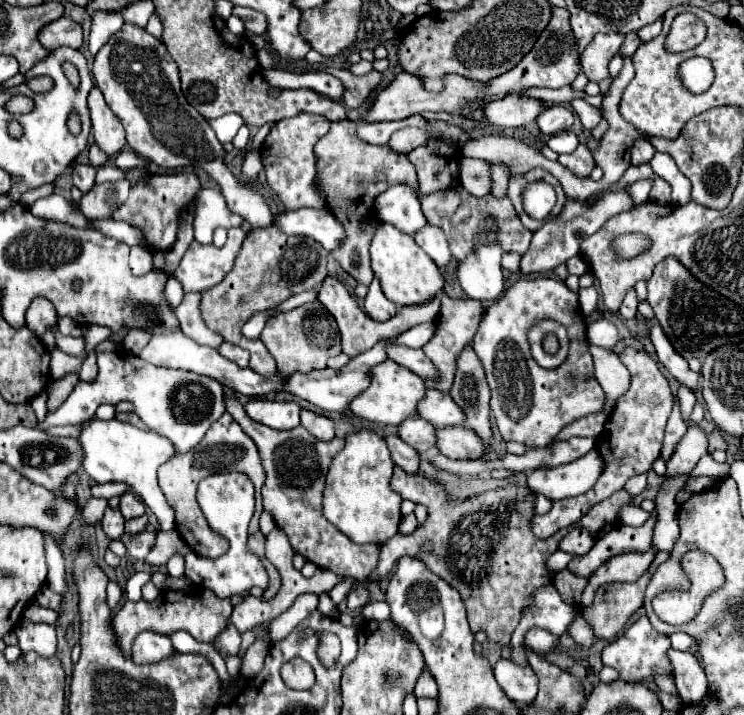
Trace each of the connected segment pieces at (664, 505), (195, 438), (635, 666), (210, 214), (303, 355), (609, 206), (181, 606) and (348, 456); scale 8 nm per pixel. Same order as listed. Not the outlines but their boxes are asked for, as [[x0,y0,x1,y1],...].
[[651,475,689,552],[37,350,225,454],[603,616,671,680],[193,188,245,244],[261,300,341,376],[521,192,633,274],[113,590,231,654],[323,430,401,546]]

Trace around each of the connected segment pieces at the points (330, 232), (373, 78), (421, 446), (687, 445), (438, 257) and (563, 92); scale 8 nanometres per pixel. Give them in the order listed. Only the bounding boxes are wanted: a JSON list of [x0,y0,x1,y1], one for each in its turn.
[[273,208,345,250],[321,66,383,108],[397,416,435,454],[667,426,707,474],[413,224,451,268],[520,85,586,103]]

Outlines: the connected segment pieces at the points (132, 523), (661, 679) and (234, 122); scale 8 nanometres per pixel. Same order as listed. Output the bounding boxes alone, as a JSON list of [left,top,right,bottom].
[[125,516,147,534],[653,676,677,694],[209,112,245,142]]

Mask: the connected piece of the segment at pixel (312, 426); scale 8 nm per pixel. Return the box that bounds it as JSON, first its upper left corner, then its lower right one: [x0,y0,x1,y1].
[301,410,335,440]

